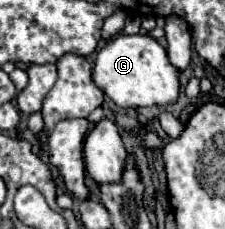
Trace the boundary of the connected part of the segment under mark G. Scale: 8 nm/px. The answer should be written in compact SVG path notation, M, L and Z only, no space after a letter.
M113 36L97 52L93 82L121 108L141 108L141 106L167 106L179 100L181 72L169 62L167 50L149 36Z

